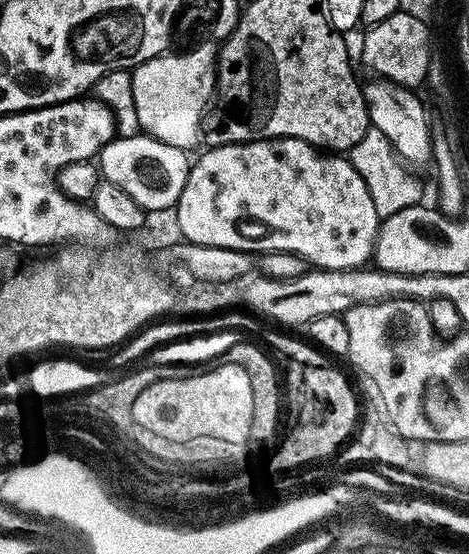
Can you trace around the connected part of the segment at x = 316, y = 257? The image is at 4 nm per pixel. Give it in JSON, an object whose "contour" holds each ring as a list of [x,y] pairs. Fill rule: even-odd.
{"contour":[[[269,137],[259,141],[245,141],[235,145],[216,145],[199,152],[190,166],[188,183],[184,183],[184,191],[180,191],[180,199],[176,206],[179,227],[183,238],[191,245],[207,245],[208,247],[228,247],[241,253],[265,255],[267,253],[294,253],[315,269],[361,269],[373,258],[374,244],[378,238],[380,218],[376,215],[376,206],[372,203],[372,195],[368,195],[368,187],[364,187],[364,179],[352,167],[345,156],[323,151],[304,143],[304,139],[295,137]]]}

